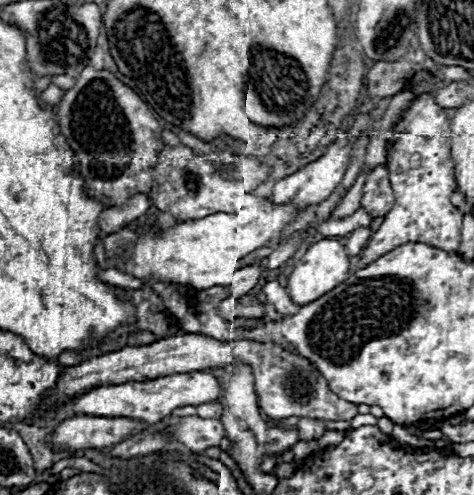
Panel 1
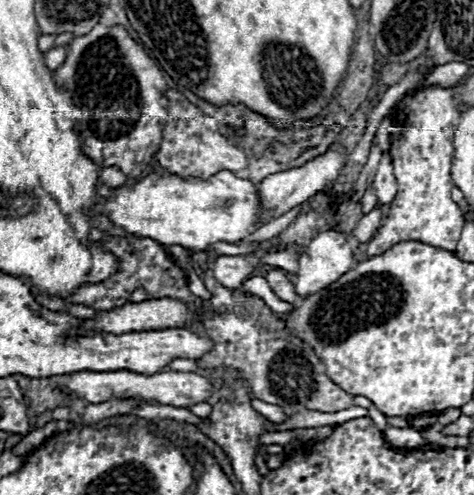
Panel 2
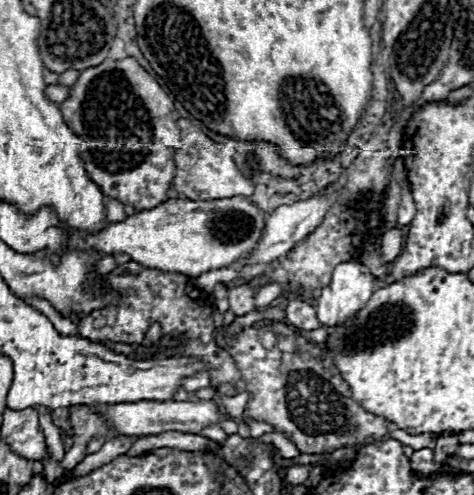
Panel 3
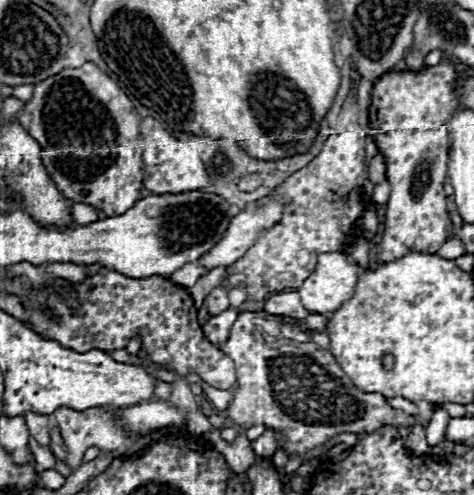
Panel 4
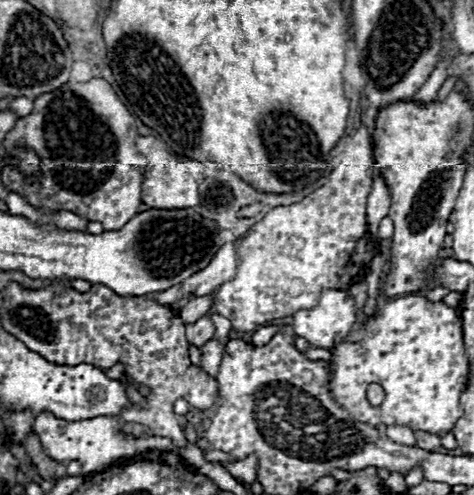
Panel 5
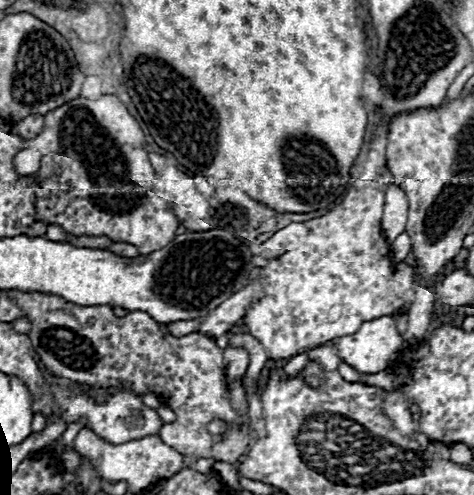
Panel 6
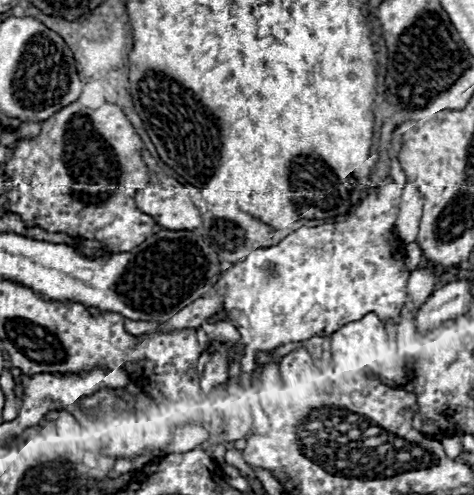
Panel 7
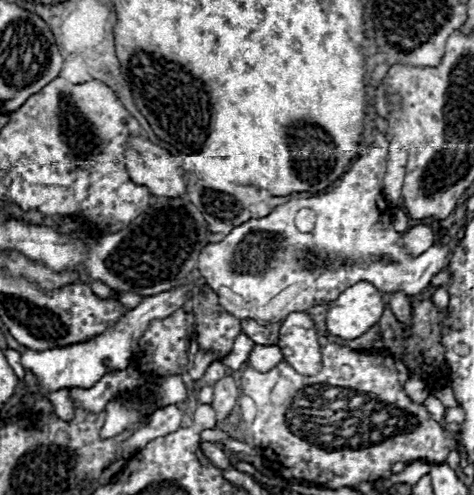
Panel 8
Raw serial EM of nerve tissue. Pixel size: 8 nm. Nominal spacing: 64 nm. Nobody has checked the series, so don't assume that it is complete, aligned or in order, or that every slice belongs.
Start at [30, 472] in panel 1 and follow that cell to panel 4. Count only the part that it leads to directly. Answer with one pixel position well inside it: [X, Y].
[13, 431]

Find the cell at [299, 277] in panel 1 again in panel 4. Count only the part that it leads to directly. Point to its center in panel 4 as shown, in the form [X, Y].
[334, 282]

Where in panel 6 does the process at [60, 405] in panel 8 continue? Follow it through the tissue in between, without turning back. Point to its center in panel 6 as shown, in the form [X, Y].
[141, 463]

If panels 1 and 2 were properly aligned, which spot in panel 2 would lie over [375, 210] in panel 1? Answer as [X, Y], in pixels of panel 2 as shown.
[378, 203]

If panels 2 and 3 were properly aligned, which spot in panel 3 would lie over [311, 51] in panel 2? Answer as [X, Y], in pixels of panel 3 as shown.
[325, 77]

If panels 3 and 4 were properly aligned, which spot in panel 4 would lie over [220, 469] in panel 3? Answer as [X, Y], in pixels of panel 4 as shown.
[218, 465]

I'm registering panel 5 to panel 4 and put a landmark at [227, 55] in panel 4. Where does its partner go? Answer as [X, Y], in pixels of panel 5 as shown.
[236, 79]

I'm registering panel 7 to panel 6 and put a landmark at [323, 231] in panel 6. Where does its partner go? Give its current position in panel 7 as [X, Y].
[335, 234]

